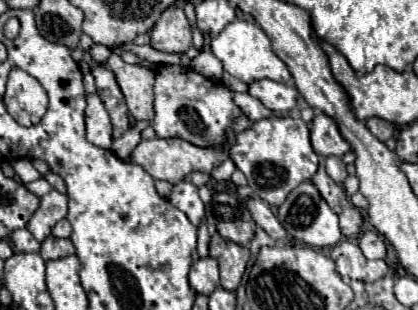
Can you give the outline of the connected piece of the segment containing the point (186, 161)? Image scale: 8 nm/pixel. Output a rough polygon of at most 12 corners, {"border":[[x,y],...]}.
{"border":[[237,132],[225,148],[193,148],[185,140],[141,140],[125,158],[155,180],[177,184],[191,172],[211,174],[227,158]]}

